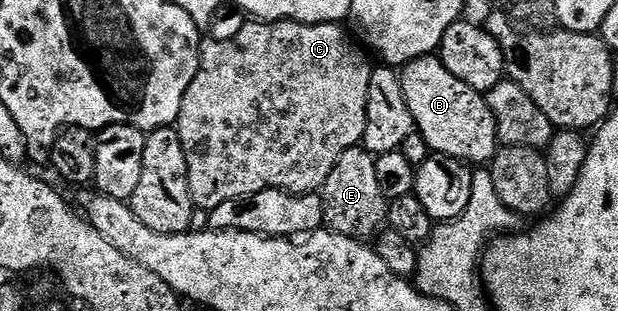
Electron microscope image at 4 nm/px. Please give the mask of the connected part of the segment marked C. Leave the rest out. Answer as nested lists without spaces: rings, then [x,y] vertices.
[[[289,21],[246,22],[250,23],[244,24],[231,39],[207,38],[203,42],[198,72],[196,77],[192,77],[192,85],[188,85],[188,93],[184,93],[184,101],[180,105],[178,114],[176,130],[180,137],[180,145],[184,149],[184,161],[188,165],[188,189],[195,208],[202,210],[203,207],[203,212],[206,213],[216,209],[216,205],[224,205],[224,201],[247,199],[250,195],[264,193],[268,189],[290,191],[293,195],[321,192],[324,181],[328,181],[328,173],[336,169],[336,161],[340,161],[340,157],[344,157],[348,149],[361,144],[366,128],[368,85],[372,67],[371,64],[366,64],[367,52],[359,46],[355,36],[349,30],[345,31],[345,26],[337,23],[292,23]]]

